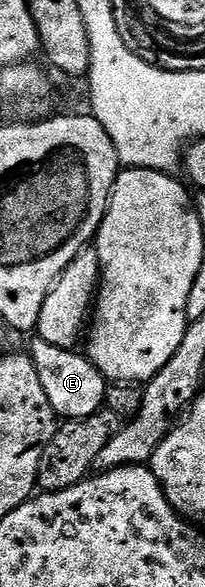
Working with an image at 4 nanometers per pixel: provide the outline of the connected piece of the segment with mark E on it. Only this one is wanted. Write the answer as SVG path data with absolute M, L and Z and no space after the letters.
M38 338L32 340L29 355L33 366L37 366L37 378L41 378L45 398L49 398L49 406L53 406L56 417L67 422L84 420L106 405L109 381L82 351L53 346Z

